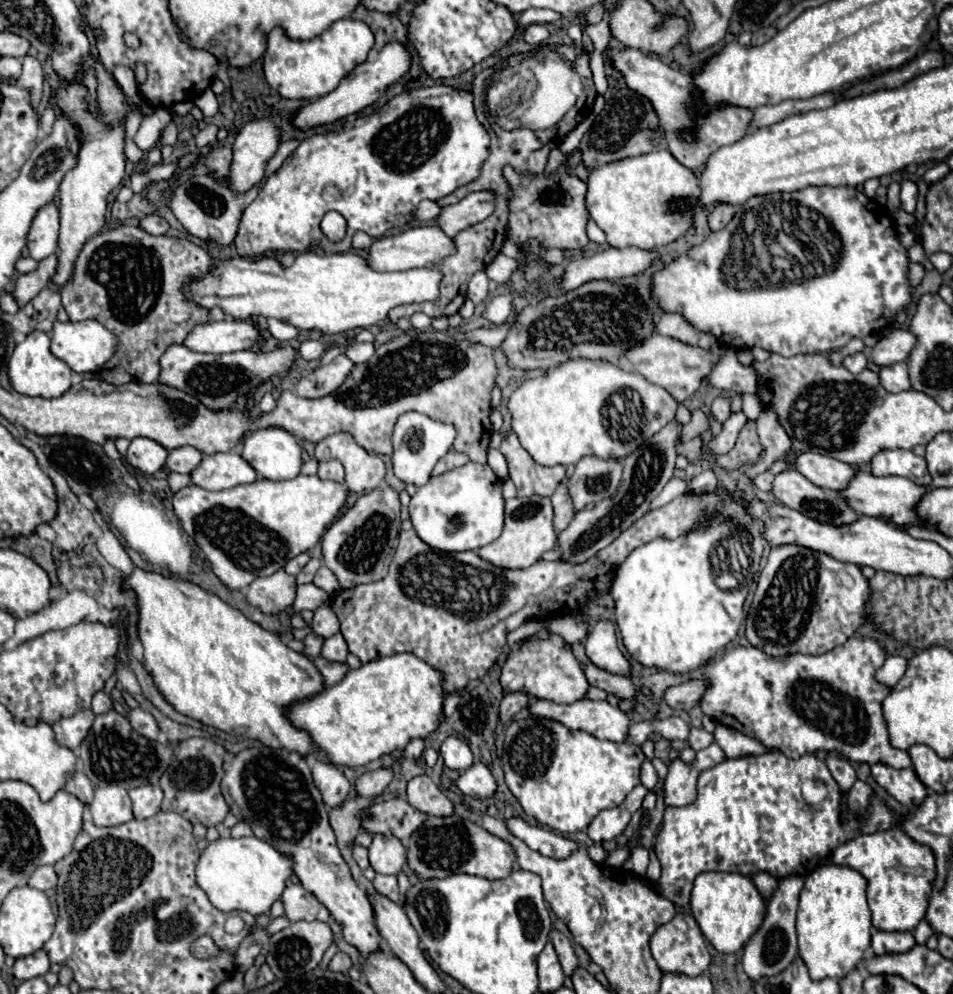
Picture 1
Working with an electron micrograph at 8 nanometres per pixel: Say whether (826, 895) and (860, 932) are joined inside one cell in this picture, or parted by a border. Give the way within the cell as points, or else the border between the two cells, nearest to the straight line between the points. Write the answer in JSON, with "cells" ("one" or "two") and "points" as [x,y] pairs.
{"cells":"one","points":[[835,899]]}

